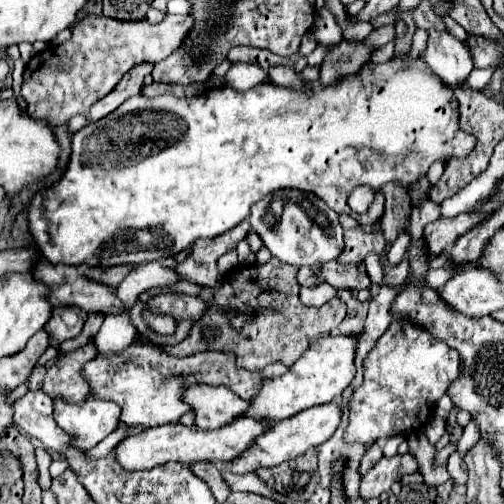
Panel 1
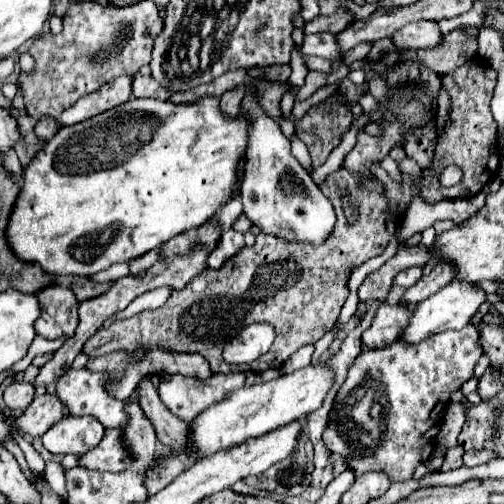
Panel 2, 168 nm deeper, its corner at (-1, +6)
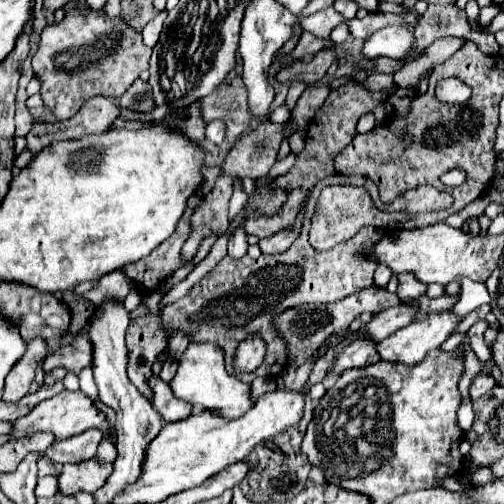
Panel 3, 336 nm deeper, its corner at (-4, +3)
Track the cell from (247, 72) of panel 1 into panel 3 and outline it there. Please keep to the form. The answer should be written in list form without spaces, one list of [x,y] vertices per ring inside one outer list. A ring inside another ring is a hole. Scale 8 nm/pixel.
[[[213,120],[206,126],[205,137],[219,145],[225,138],[226,126],[222,120]]]

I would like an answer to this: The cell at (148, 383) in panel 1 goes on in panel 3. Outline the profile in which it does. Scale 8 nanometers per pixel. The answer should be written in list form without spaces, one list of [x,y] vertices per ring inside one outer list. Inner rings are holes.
[[[60,391],[58,395],[38,403],[30,415],[26,415],[24,419],[18,419],[14,423],[14,433],[10,435],[10,439],[20,439],[20,437],[26,437],[34,431],[52,431],[56,435],[56,439],[66,439],[66,437],[72,437],[72,435],[78,435],[86,429],[104,429],[106,425],[106,417],[102,415],[102,411],[98,411],[94,405],[92,405],[92,399],[82,393],[82,391]]]

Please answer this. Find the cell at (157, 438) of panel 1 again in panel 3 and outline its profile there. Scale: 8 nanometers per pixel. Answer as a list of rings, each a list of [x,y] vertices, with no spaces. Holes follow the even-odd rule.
[[[96,457],[84,463],[68,463],[64,465],[58,477],[60,493],[64,495],[74,495],[78,491],[92,493],[106,483],[110,473],[112,473],[112,463],[98,461]]]

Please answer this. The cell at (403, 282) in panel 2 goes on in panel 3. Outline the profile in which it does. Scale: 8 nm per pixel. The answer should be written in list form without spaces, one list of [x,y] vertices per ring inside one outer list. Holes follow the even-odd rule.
[[[404,273],[398,279],[400,279],[400,285],[398,285],[398,297],[400,297],[400,301],[418,299],[420,295],[426,293],[426,285],[416,275]]]

